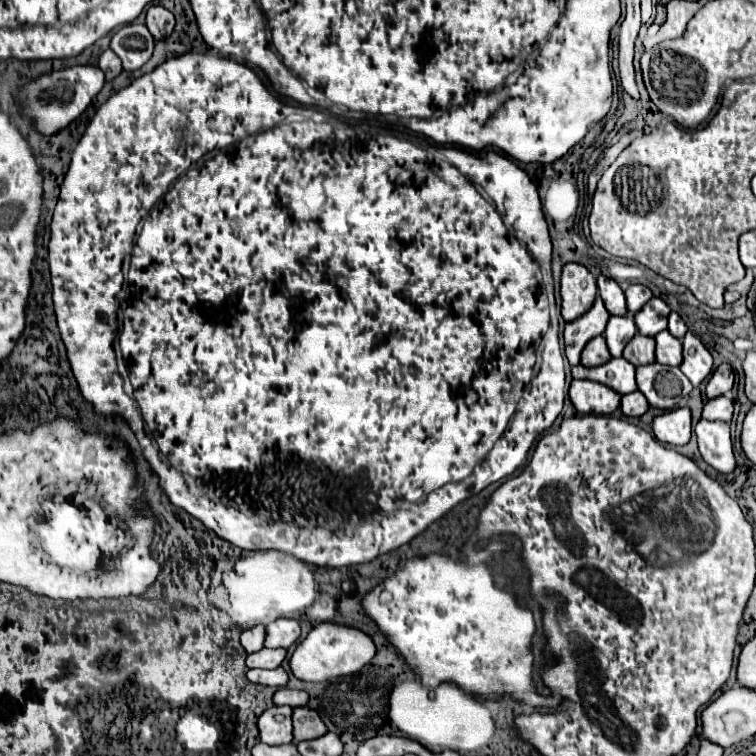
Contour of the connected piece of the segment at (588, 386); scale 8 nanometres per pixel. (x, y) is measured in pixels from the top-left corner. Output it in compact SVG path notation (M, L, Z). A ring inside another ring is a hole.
M572 380L570 400L582 414L612 414L620 406L620 394L592 380Z

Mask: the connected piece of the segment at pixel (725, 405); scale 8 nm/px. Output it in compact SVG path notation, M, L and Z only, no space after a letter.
M718 396L714 400L708 400L708 404L704 406L704 412L702 412L702 418L730 422L732 420L732 412L734 412L732 398L730 396Z

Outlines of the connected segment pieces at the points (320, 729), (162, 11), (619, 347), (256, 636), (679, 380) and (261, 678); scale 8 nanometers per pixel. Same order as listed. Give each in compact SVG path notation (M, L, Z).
M296 706L292 712L292 722L294 722L294 744L318 738L328 732L320 714L308 706Z
M150 6L146 12L146 26L156 40L162 40L174 30L174 14L164 6Z
M612 316L610 318L610 322L606 326L606 332L604 332L604 338L608 342L612 358L622 356L624 346L630 342L630 338L634 338L636 332L638 330L636 330L634 318L630 318L630 316Z
M258 624L258 626L252 626L252 628L244 630L240 642L242 642L244 650L248 654L252 654L252 652L258 652L258 650L264 648L264 638L266 638L266 628L262 624Z
M658 362L636 368L636 382L648 404L660 410L678 408L692 390L692 384L680 368L664 366Z
M282 666L274 668L274 670L248 670L248 680L256 682L256 684L264 684L264 686L274 686L274 688L282 688L288 684L288 674Z

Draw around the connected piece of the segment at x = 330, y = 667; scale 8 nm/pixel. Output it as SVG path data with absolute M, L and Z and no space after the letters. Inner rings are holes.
M320 622L296 646L290 658L290 668L298 680L322 682L328 678L338 678L338 676L358 672L364 664L368 664L374 658L374 654L376 654L376 646L366 632L336 622Z

